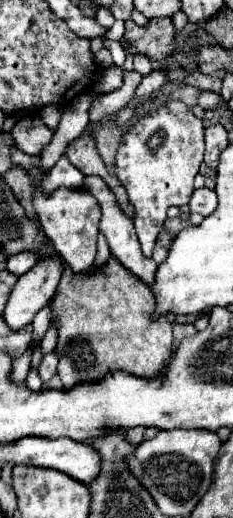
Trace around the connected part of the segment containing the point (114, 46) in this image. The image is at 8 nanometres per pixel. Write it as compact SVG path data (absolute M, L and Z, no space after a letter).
M106 40L104 47L110 50L114 65L122 68L126 55L121 44L118 41Z

